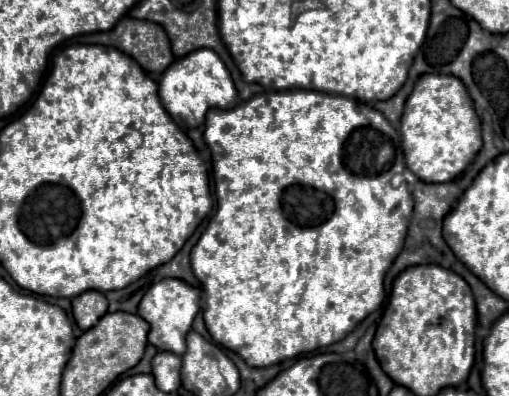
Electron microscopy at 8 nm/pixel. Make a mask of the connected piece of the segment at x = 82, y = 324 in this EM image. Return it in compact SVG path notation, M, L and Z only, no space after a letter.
M82 292L80 296L72 298L72 314L80 330L92 328L108 310L108 302L102 292Z

